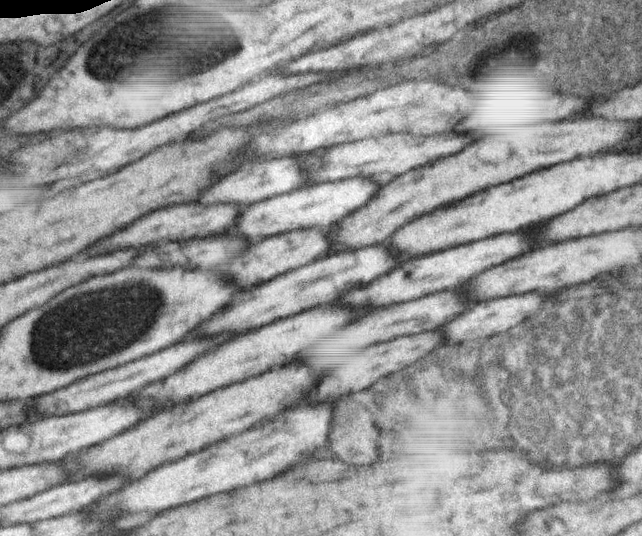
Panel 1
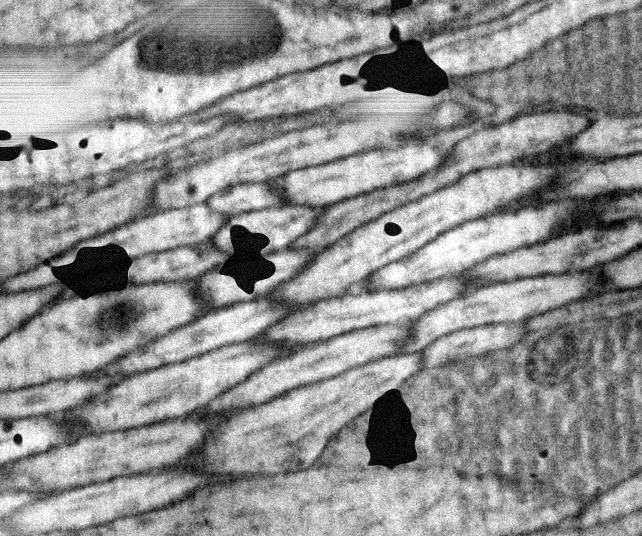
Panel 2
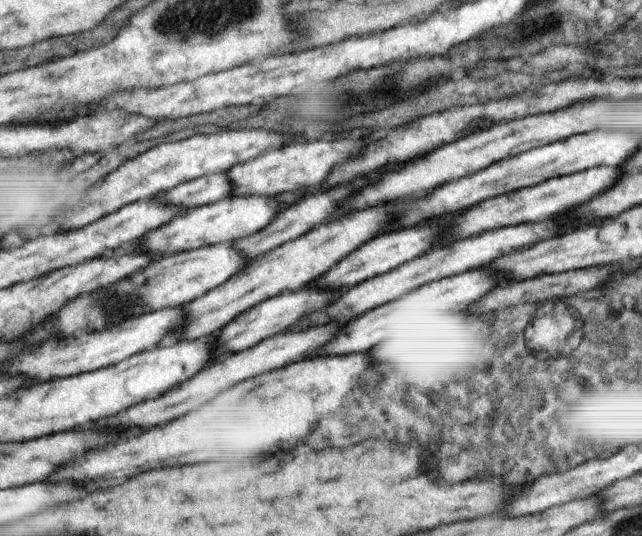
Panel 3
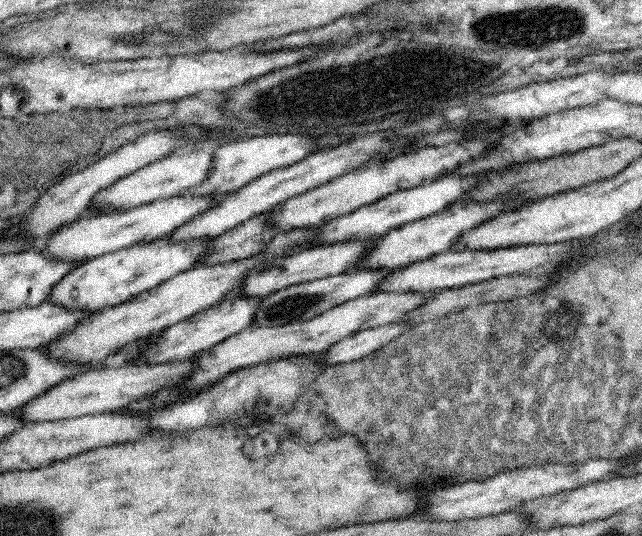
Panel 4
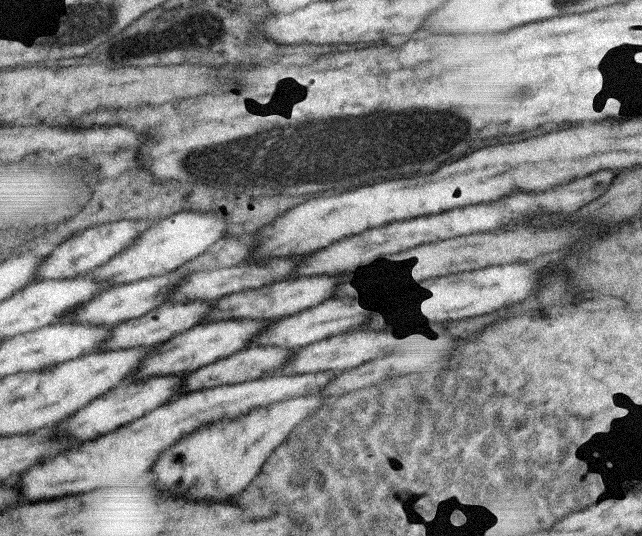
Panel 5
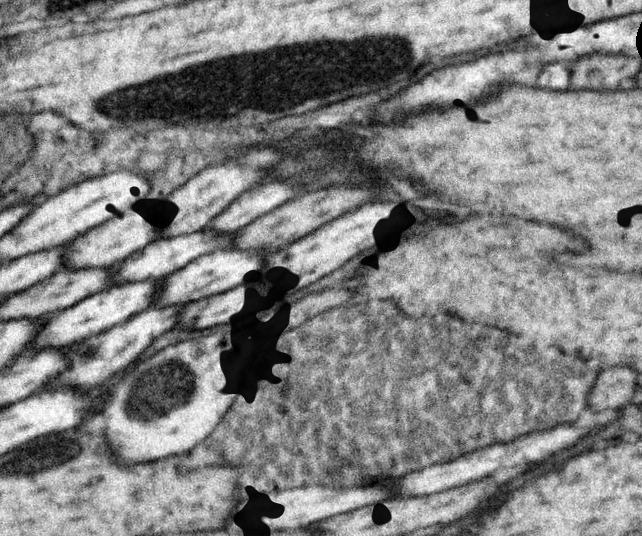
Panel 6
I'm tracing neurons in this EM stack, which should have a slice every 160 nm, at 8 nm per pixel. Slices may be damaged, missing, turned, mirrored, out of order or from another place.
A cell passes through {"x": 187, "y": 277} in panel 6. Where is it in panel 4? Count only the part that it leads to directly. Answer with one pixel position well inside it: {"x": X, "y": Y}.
{"x": 418, "y": 241}

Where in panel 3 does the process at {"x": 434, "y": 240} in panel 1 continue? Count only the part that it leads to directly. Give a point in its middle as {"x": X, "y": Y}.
{"x": 384, "y": 253}

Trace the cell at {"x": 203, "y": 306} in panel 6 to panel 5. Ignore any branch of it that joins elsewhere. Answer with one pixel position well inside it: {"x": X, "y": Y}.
{"x": 336, "y": 355}

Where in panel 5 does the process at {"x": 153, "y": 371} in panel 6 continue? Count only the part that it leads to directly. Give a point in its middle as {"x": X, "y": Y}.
{"x": 218, "y": 463}

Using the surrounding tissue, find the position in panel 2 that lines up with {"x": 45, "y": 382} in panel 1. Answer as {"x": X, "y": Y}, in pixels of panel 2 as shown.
{"x": 79, "y": 369}

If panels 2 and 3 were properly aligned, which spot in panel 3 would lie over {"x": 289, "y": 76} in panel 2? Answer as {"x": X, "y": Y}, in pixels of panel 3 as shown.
{"x": 288, "y": 51}

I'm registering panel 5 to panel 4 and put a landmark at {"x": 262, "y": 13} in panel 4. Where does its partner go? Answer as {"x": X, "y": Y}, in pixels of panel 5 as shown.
{"x": 242, "y": 70}

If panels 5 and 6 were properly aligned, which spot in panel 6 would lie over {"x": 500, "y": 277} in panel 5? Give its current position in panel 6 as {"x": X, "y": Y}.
{"x": 463, "y": 193}

